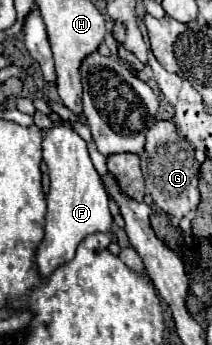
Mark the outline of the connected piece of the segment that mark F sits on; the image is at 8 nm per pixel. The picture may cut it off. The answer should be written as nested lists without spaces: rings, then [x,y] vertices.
[[[54,123],[42,131],[44,163],[48,165],[50,193],[44,239],[36,247],[36,267],[42,279],[48,279],[64,263],[72,261],[78,245],[94,233],[106,233],[112,225],[112,215],[108,209],[108,195],[96,173],[86,141],[64,123]]]

